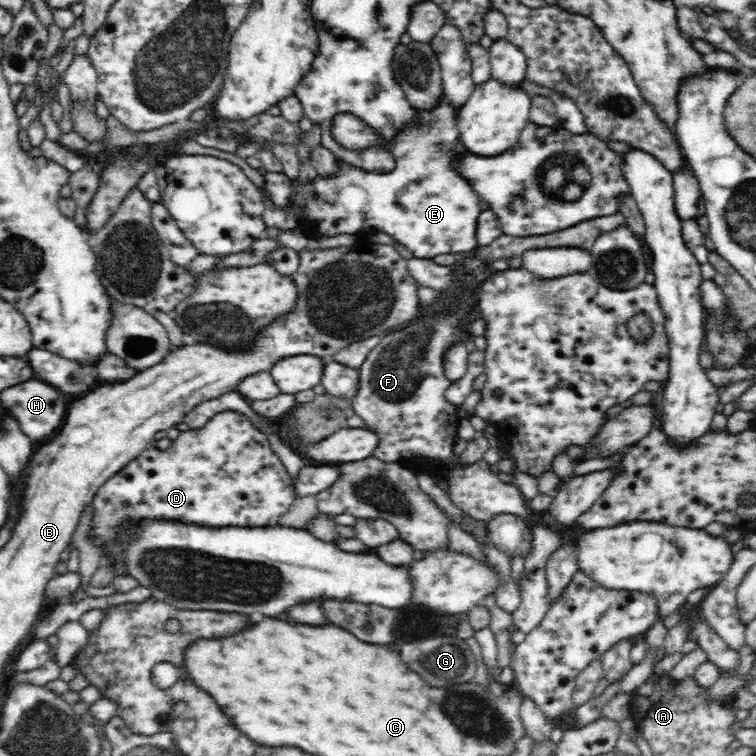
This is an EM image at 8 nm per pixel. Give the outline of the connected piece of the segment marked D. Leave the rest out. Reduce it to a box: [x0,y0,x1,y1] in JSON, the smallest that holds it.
[90,410,296,549]

